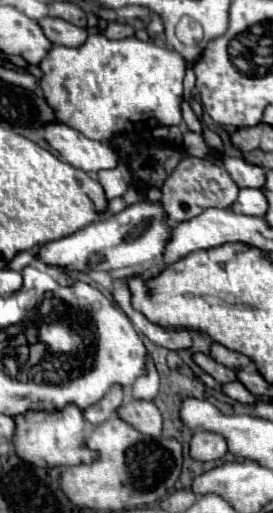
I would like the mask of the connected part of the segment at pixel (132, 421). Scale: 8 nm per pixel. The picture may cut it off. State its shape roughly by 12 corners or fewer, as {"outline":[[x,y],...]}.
{"outline":[[127,400],[119,418],[145,436],[161,436],[153,402]]}

